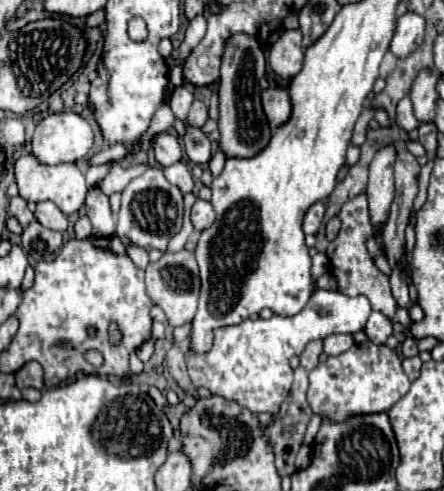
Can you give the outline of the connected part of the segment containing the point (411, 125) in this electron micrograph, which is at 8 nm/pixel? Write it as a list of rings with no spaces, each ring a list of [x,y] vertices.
[[[402,98],[398,102],[398,108],[396,108],[396,124],[404,130],[414,130],[418,128],[418,120],[414,118],[414,112],[412,112],[412,102],[410,98]]]

